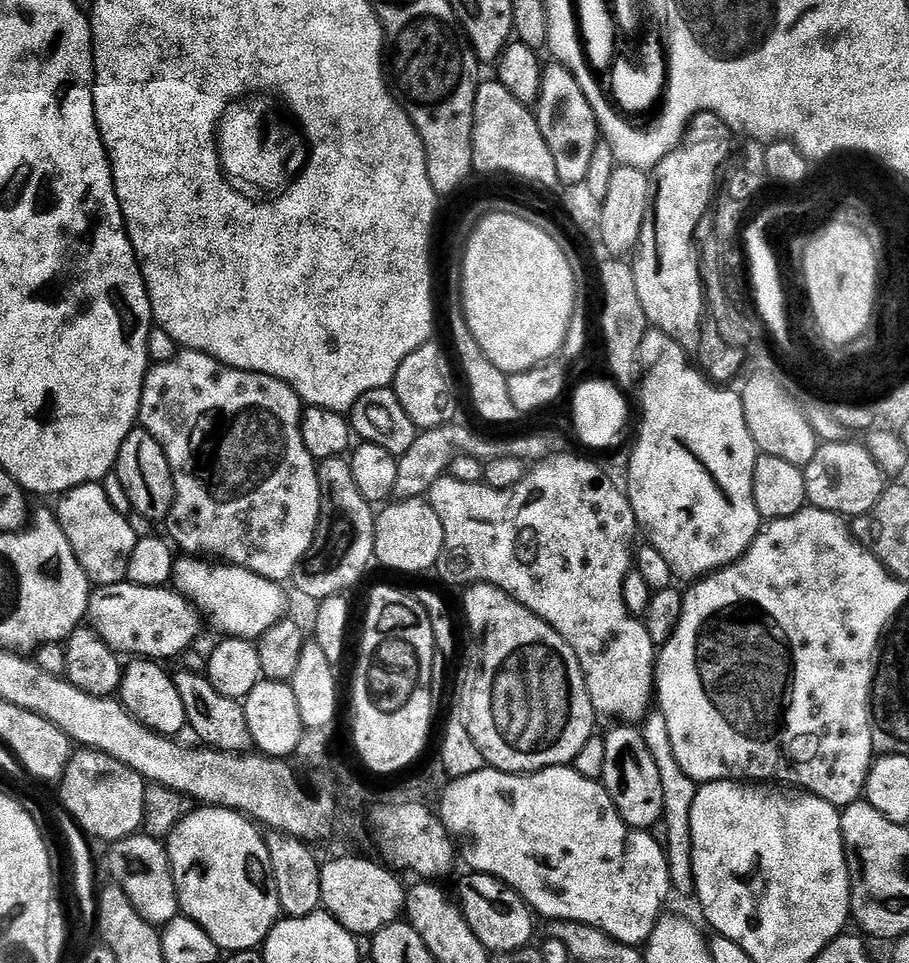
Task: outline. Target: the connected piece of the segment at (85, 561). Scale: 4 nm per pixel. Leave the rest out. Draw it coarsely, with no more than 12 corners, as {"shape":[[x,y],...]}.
{"shape":[[103,483],[54,511],[93,585],[128,580],[138,531]]}

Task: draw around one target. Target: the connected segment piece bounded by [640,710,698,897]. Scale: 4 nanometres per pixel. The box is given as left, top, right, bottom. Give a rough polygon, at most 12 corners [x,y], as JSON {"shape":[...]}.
{"shape":[[666,718],[640,729],[662,781],[664,818],[648,831],[665,847],[673,891],[691,897],[690,810],[698,786],[674,758]]}

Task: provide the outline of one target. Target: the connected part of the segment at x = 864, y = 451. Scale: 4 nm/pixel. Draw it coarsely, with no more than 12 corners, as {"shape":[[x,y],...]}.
{"shape":[[821,443],[803,465],[808,504],[866,514],[886,474],[863,443]]}

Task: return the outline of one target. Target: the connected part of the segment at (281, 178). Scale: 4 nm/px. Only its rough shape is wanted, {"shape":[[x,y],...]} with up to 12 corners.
{"shape":[[235,101],[219,117],[221,171],[278,194],[307,149],[288,128],[266,131],[271,106]]}

